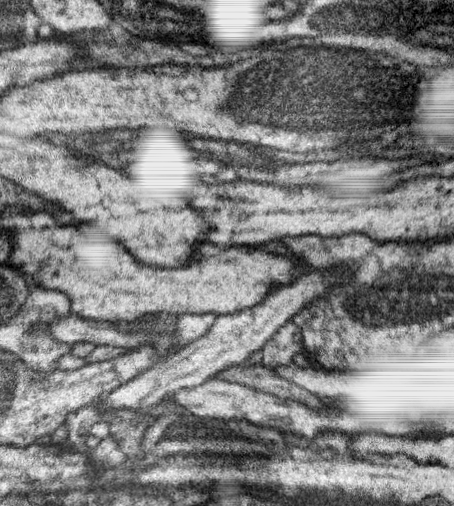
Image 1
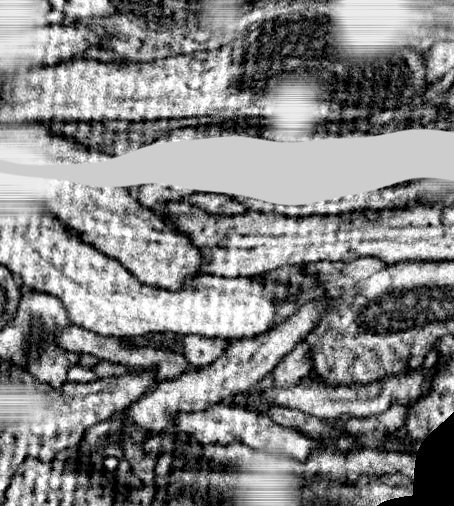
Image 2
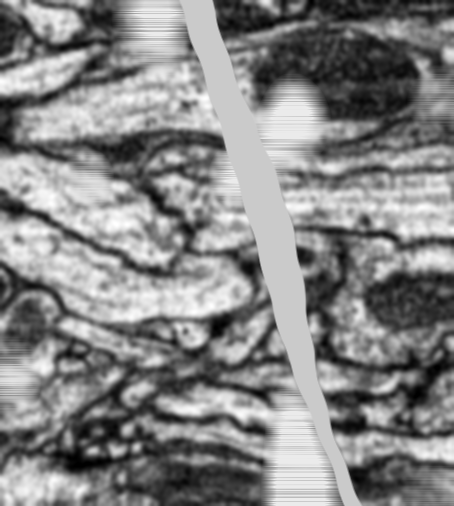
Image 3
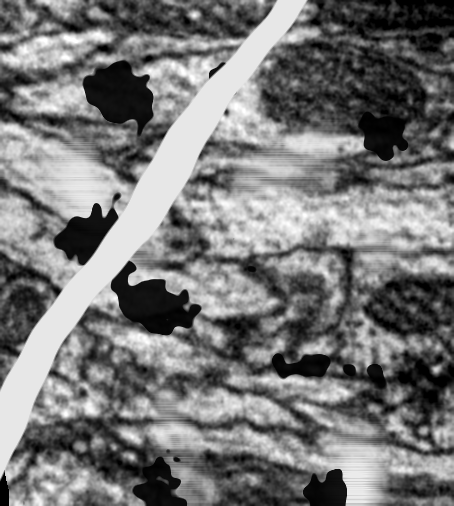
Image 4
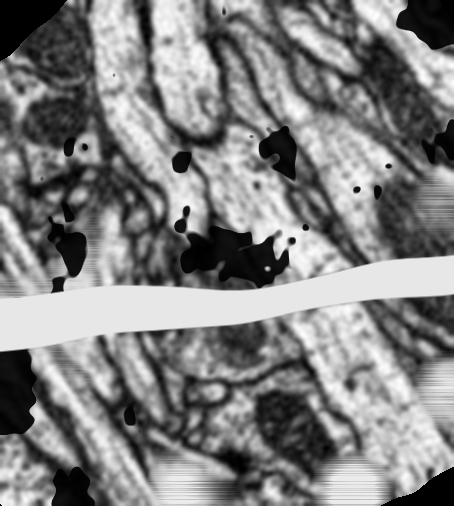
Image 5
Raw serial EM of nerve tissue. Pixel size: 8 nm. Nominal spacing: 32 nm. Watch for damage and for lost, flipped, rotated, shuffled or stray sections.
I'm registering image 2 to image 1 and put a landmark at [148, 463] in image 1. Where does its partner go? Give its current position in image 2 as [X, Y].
[162, 489]

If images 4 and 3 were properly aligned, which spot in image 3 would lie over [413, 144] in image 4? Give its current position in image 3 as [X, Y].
[412, 126]

